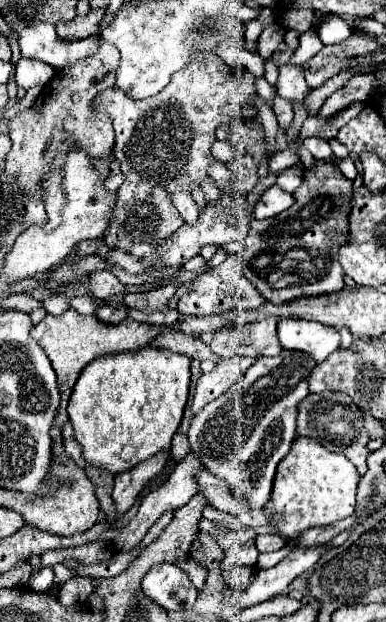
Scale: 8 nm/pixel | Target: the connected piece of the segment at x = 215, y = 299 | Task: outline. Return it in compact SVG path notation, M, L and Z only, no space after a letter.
M232 253L232 255L226 255L226 261L220 263L218 267L206 269L196 275L194 287L180 297L178 311L184 315L220 315L230 309L238 309L238 311L260 309L266 303L268 301L256 291L256 287L252 287L252 283L248 283L248 279L244 279L240 253Z

